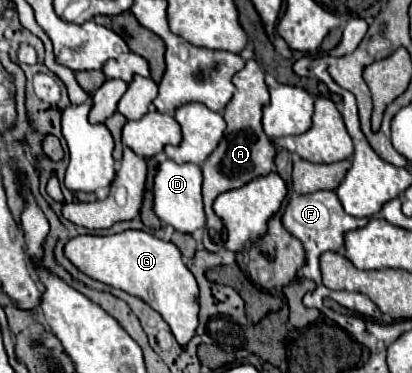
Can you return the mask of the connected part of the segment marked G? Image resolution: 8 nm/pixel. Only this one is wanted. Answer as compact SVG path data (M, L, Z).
M124 230L110 236L82 234L66 244L64 254L80 272L138 296L160 312L182 346L186 346L186 342L194 336L198 326L198 284L182 262L180 250L172 242L160 240L144 230Z

